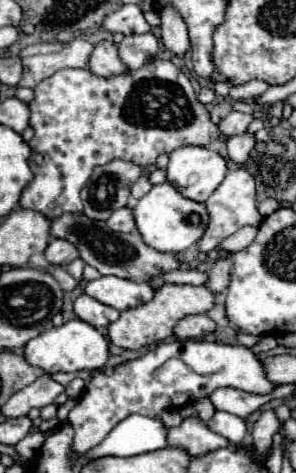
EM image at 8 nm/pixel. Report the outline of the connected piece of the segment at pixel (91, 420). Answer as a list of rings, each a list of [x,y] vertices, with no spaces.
[[[205,340],[161,342],[155,350],[117,366],[111,374],[101,372],[91,378],[79,404],[69,412],[69,422],[75,428],[73,452],[87,454],[113,430],[115,424],[129,414],[157,418],[163,410],[177,410],[193,404],[195,400],[209,396],[219,386],[231,386],[253,394],[271,394],[277,388],[277,384],[265,378],[261,360],[245,346],[229,346]]]

